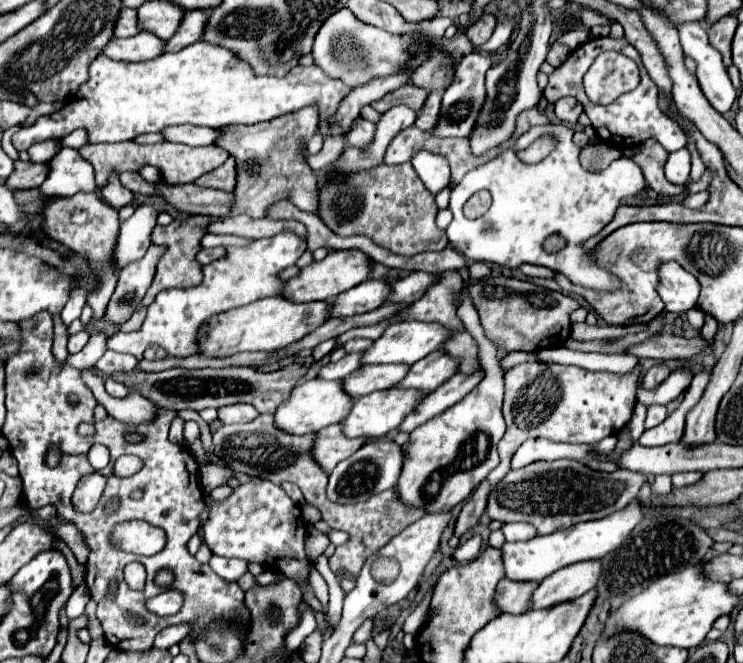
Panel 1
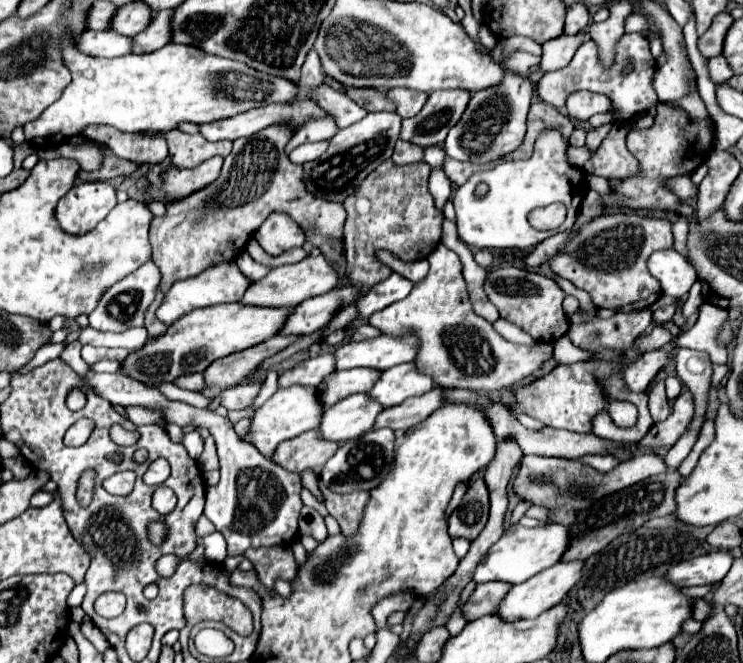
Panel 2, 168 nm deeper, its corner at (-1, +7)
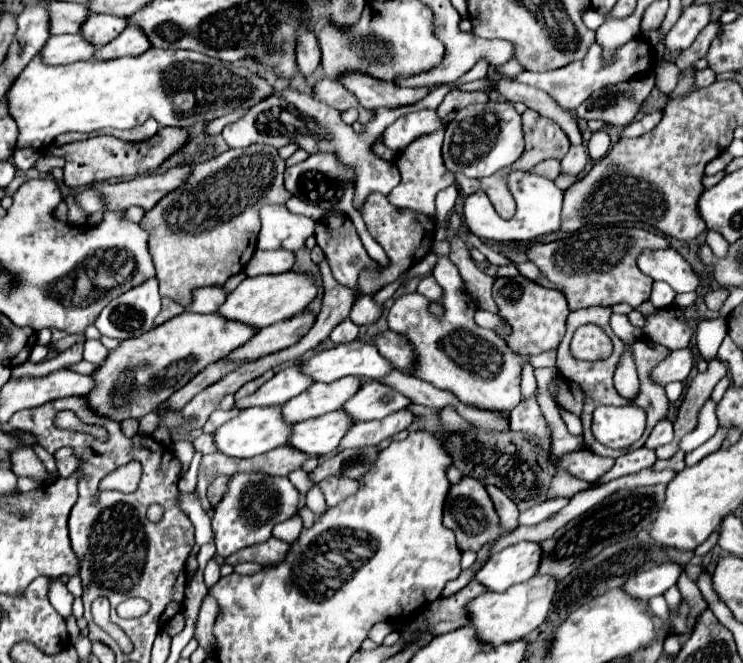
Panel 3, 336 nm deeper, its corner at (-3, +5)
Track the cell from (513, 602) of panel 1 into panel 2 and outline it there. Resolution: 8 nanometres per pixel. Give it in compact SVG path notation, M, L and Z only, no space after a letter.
M486 582L486 584L476 584L474 592L462 606L462 616L470 622L476 618L482 618L486 614L494 614L494 606L506 596L510 586L506 582Z

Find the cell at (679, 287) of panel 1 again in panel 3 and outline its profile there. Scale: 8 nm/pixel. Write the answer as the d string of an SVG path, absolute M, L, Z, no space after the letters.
M674 248L644 250L638 256L638 268L652 280L670 284L676 294L692 292L700 282L698 274L694 274L690 264Z

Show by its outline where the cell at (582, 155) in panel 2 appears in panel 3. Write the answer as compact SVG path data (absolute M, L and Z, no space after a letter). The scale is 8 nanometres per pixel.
M546 160L546 162L540 162L536 168L532 168L532 172L538 172L542 176L548 176L548 178L556 178L562 174L562 168L560 168L560 160Z

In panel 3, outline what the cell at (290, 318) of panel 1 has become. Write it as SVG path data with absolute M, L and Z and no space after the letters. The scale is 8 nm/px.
M182 312L138 338L120 342L120 348L112 350L94 374L96 388L86 396L88 404L98 414L110 416L118 422L124 418L142 418L188 384L188 380L192 380L208 364L228 356L228 352L246 344L254 334L256 332L252 332L248 324L236 324L236 320L220 320L216 314Z

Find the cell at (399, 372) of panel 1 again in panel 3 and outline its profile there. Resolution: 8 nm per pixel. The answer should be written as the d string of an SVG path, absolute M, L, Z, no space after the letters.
M346 376L344 380L334 380L332 384L314 382L304 394L288 400L282 406L286 422L302 422L308 418L322 416L332 410L340 410L346 400L350 400L360 390L358 376Z

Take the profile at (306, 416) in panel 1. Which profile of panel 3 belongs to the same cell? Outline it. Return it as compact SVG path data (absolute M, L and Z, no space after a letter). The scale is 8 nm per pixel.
M280 404L272 408L248 408L242 410L236 418L226 422L224 426L220 426L214 432L214 442L218 450L226 456L250 458L288 444L288 432L292 432L292 424L284 422L284 416L280 416Z

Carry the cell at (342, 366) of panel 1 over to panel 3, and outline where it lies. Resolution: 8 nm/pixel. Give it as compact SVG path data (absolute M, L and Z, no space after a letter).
M300 364L288 366L276 372L262 388L254 394L236 402L236 408L252 408L252 406L274 406L292 400L292 396L300 396L300 392L308 390L314 380L308 380L304 372L300 372Z

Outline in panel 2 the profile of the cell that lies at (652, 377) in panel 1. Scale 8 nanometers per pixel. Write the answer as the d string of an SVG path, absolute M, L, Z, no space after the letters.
M654 382L654 386L650 386L648 390L648 396L650 396L650 414L654 418L654 422L662 422L668 418L670 414L670 404L668 404L668 398L666 398L666 392L664 392L664 382Z

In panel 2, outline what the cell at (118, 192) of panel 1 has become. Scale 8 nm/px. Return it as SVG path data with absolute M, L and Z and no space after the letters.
M80 182L70 188L56 208L62 230L86 234L116 206L116 188L110 182Z

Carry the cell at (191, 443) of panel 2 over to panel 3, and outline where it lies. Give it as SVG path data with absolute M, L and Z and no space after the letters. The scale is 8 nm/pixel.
M196 452L194 458L192 458L192 462L190 462L190 466L188 466L188 470L186 470L184 476L180 478L178 488L180 488L182 492L194 492L194 488L196 488L196 474L198 474L198 464L200 464L200 460L202 460L202 452Z

